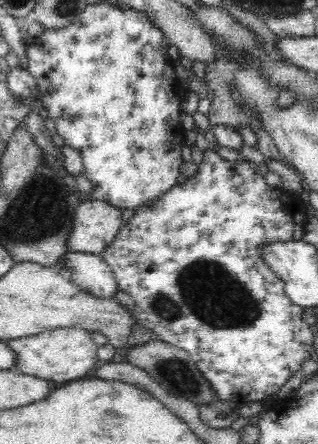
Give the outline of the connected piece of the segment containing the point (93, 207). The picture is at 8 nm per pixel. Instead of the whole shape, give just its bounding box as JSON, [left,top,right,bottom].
[66,198,123,255]

